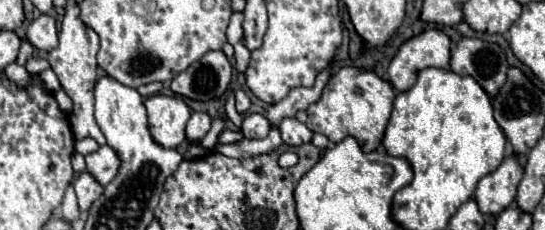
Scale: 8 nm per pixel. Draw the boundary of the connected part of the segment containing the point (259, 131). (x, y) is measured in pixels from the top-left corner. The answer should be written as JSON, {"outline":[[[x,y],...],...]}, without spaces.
{"outline":[[[253,113],[253,115],[245,115],[243,117],[243,127],[241,127],[241,133],[247,137],[247,139],[263,139],[267,137],[271,125],[269,121],[259,115],[259,113]]]}

